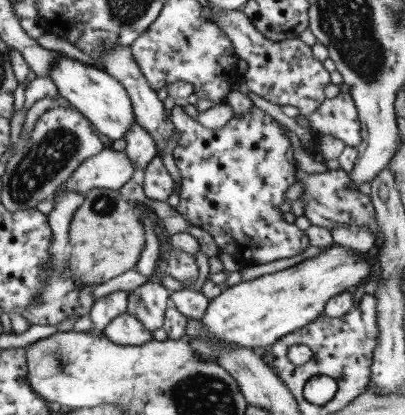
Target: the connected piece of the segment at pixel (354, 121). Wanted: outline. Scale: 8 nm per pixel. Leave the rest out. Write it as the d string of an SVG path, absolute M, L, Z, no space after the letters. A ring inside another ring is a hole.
M344 87L336 97L326 98L307 117L311 123L311 132L316 136L330 135L354 148L362 144L362 125L357 107L350 92Z

